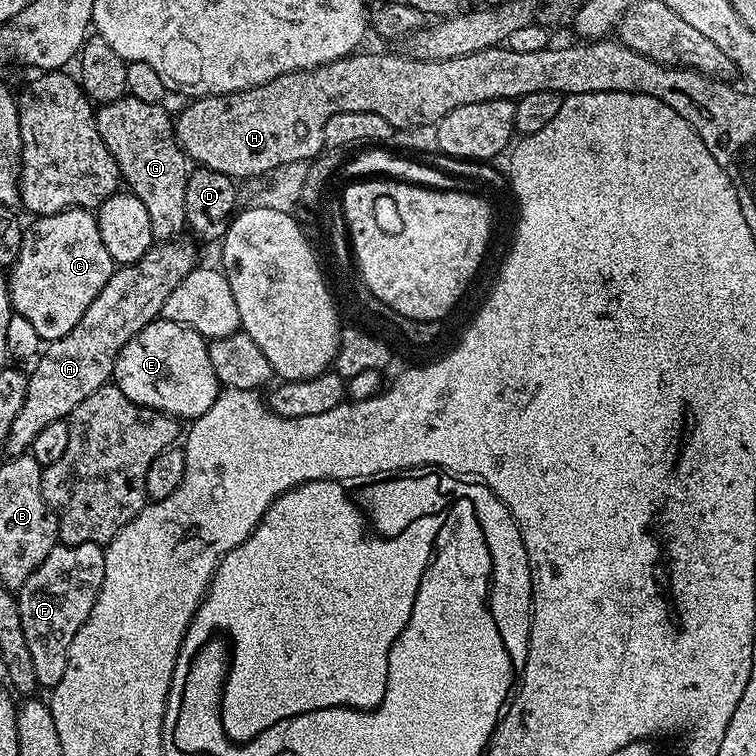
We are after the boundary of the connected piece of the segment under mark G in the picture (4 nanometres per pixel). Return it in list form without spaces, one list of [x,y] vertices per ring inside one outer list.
[[[125,94],[119,100],[101,104],[95,109],[98,134],[102,134],[102,142],[106,142],[106,150],[110,150],[127,191],[136,196],[138,202],[142,202],[142,206],[146,206],[146,214],[150,214],[152,238],[156,242],[167,242],[179,237],[180,230],[185,229],[186,182],[190,171],[190,161],[176,140],[173,113],[168,113],[164,107],[163,103],[142,102]]]

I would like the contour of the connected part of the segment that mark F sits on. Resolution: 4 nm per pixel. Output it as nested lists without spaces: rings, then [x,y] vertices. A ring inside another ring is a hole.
[[[57,543],[56,548],[46,554],[43,562],[19,588],[22,631],[41,689],[51,690],[62,682],[70,642],[74,642],[74,634],[78,634],[82,622],[86,622],[90,610],[94,610],[105,574],[106,562],[101,545]]]

